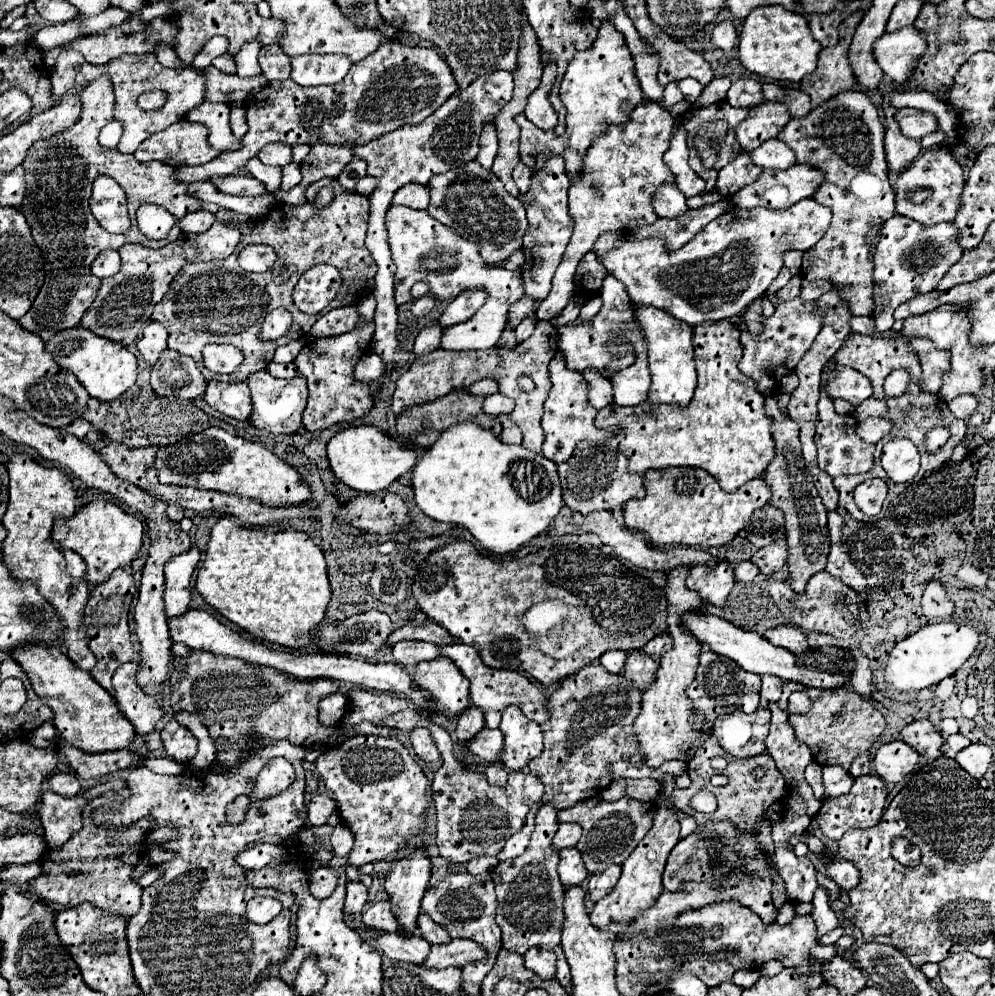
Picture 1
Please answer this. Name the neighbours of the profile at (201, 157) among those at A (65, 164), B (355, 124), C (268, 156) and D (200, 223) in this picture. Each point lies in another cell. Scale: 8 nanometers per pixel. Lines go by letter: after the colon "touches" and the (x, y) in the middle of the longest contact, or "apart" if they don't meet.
A: touches (154, 160)
B: touches (199, 165)
C: apart
D: apart

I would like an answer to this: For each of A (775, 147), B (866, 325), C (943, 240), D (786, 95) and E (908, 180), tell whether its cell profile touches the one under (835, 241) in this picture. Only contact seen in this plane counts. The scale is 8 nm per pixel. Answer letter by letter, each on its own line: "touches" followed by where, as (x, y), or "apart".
A: touches (788, 147)
B: touches (860, 315)
C: touches (873, 263)
D: touches (801, 116)
E: touches (894, 201)

